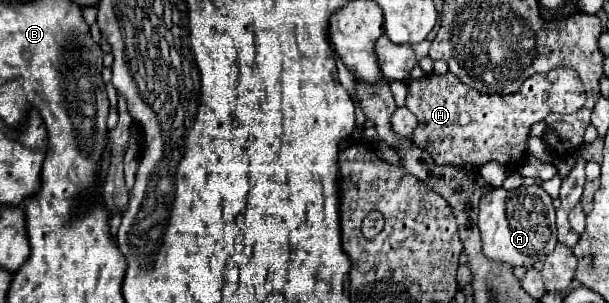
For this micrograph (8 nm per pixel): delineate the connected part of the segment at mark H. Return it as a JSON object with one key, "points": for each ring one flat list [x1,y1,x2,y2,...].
{"points":[[555,68,547,74,535,74,527,78,515,94,509,94,509,96,479,94,477,90,463,86,459,78,455,78,453,74,445,74,445,76,427,74,419,80,407,82,407,108,419,120,419,126,415,128,415,134,413,134,413,142,421,150,427,150,437,164,467,164,469,162,473,166,483,166,491,160,497,160,505,166,517,166,525,158,525,142,529,138,531,124,545,120,545,116,551,112,561,112,561,114,575,112,583,106,583,102,585,102,583,84,579,82,577,74,567,68]]}

